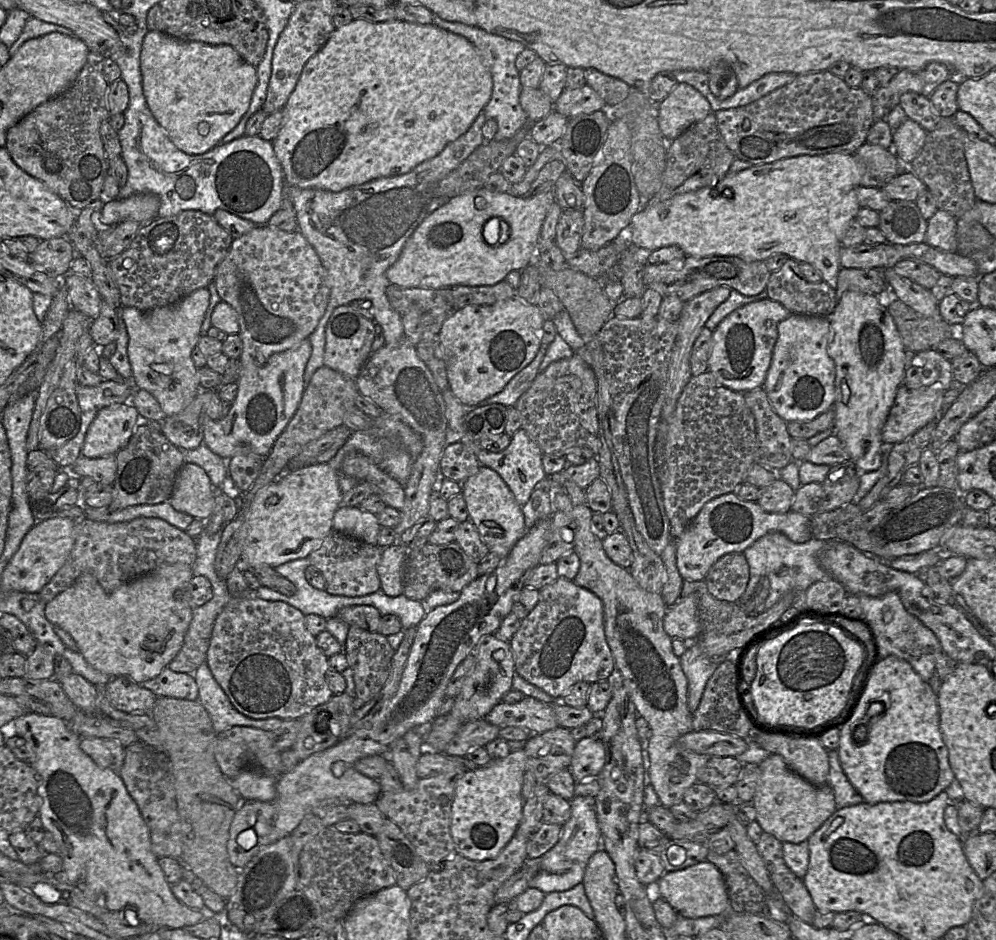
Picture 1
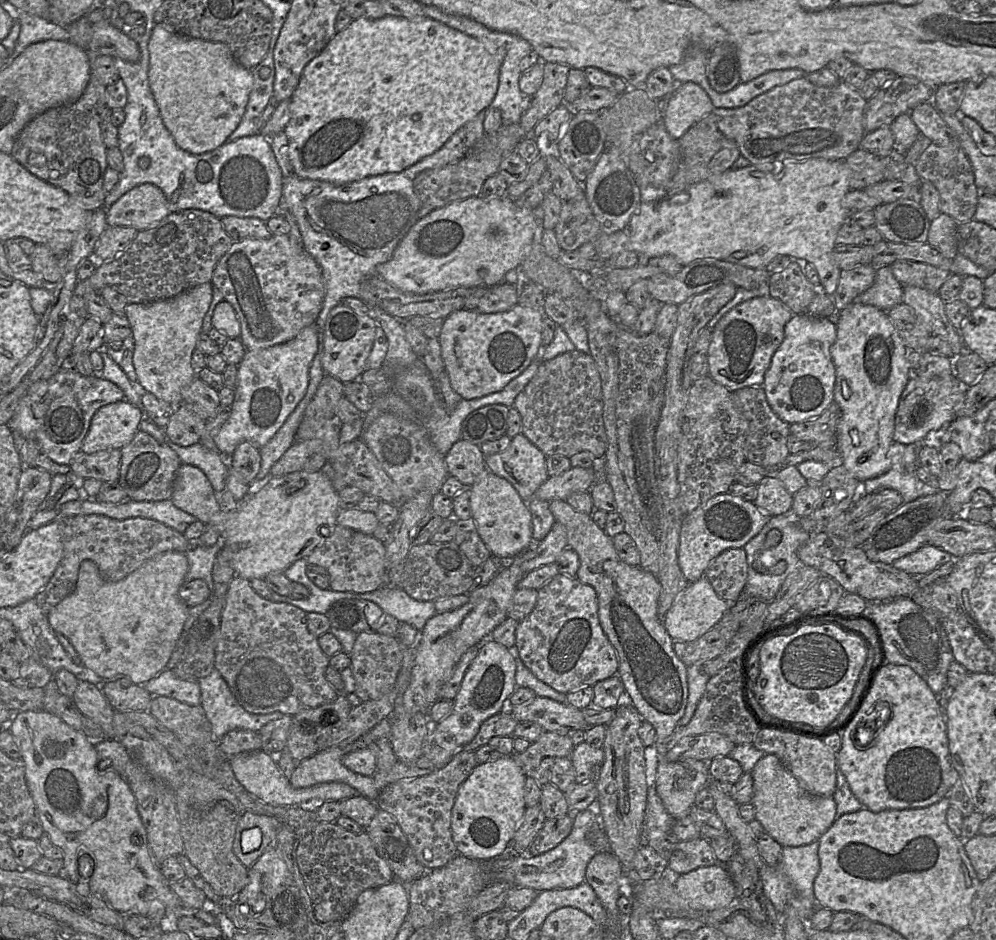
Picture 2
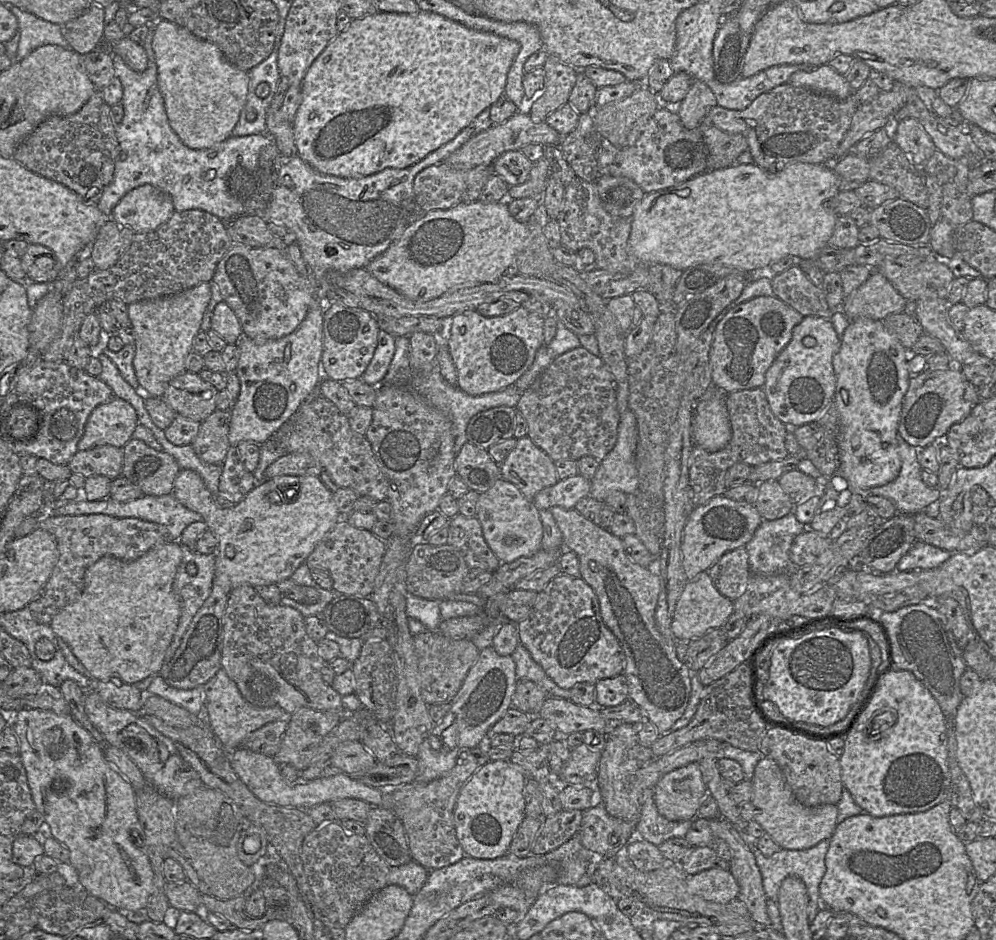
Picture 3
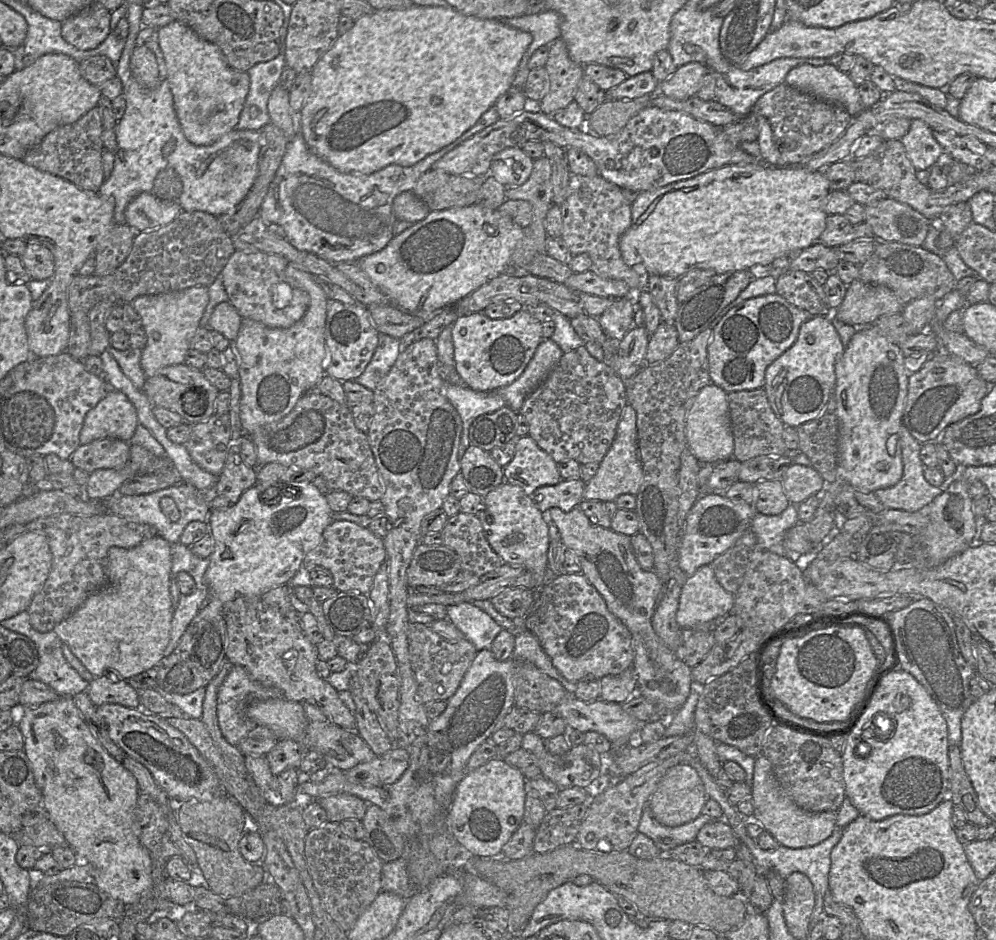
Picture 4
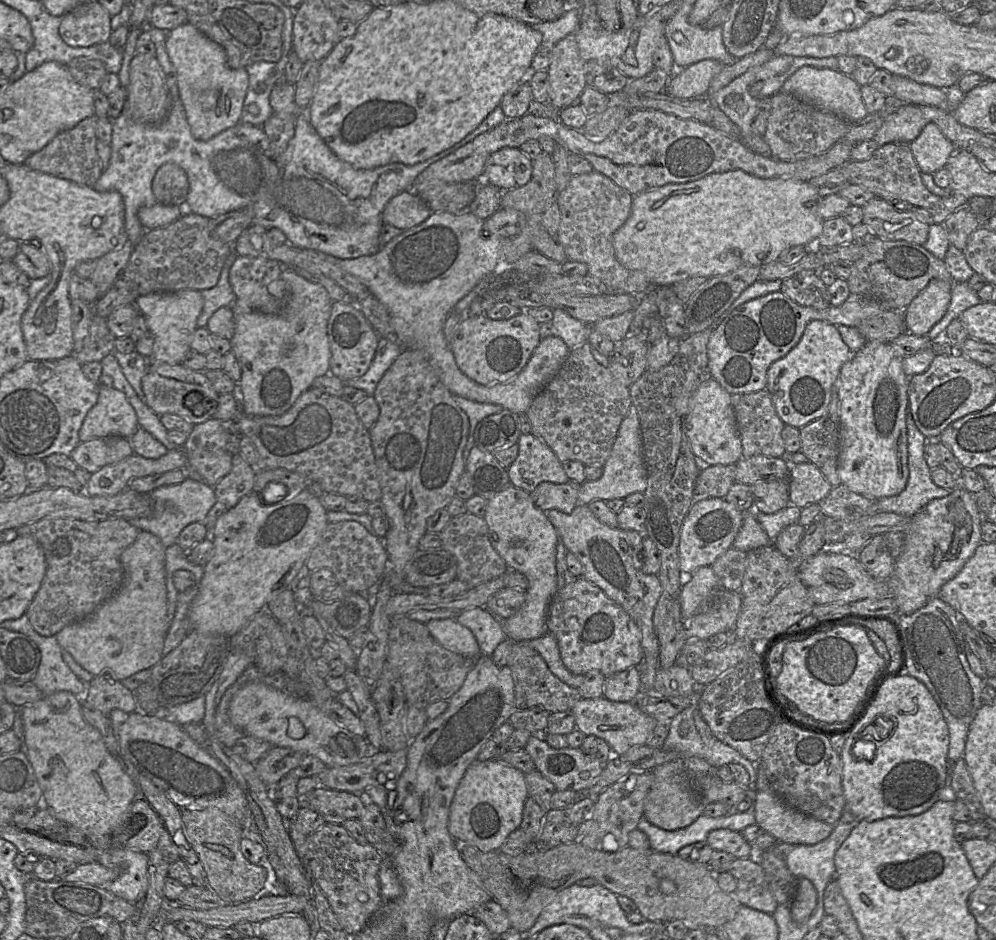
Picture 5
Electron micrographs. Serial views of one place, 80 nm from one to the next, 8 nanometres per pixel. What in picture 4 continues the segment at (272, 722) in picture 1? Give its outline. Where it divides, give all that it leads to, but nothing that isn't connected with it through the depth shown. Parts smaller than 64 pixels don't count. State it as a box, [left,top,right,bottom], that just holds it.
[216,666,283,746]

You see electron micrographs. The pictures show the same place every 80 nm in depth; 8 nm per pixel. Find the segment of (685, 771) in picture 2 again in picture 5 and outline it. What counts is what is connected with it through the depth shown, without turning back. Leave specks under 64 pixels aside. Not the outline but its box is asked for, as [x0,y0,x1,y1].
[644,759,703,830]

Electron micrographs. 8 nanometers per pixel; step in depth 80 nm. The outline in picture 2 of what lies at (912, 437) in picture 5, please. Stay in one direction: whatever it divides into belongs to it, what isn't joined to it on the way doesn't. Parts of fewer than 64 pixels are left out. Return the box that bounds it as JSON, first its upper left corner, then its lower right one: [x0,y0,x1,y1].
[858,442,941,503]

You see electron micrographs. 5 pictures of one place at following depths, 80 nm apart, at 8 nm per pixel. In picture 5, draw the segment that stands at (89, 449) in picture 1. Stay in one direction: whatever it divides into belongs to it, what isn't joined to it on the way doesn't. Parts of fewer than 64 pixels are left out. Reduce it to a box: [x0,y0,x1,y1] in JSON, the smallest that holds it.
[79,385,138,442]

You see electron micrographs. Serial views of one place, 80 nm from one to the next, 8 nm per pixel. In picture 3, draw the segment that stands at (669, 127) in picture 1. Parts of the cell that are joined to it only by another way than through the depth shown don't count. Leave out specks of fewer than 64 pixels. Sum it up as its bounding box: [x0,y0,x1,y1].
[676,80,717,129]

